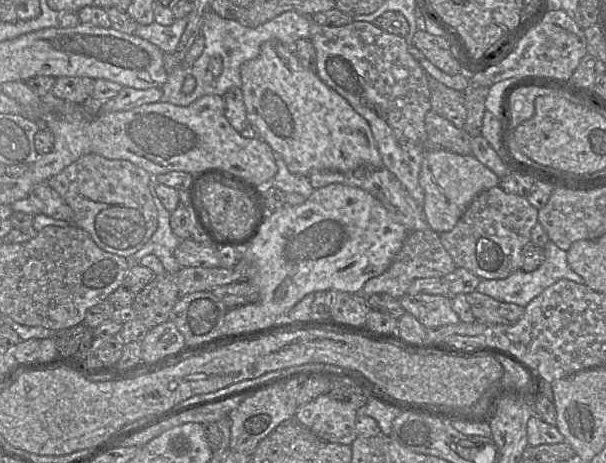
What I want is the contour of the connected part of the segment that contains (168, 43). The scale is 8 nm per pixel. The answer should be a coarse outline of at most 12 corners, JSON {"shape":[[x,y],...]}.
{"shape":[[187,17],[169,26],[154,21],[139,25],[134,34],[165,54],[177,50]]}

